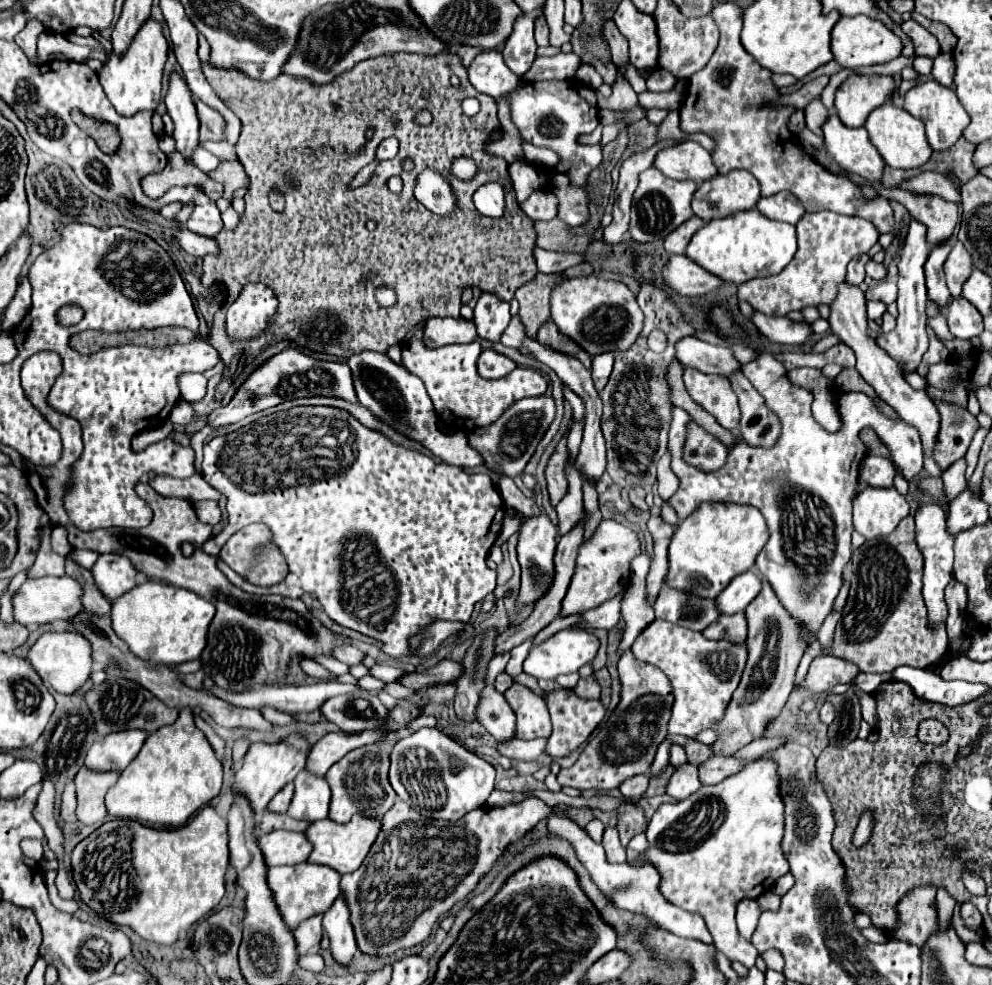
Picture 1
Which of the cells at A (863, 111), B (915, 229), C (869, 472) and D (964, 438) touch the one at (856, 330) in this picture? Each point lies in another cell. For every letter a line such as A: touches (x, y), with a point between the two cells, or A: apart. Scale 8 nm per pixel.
A: apart
B: touches (888, 354)
C: apart
D: touches (935, 436)

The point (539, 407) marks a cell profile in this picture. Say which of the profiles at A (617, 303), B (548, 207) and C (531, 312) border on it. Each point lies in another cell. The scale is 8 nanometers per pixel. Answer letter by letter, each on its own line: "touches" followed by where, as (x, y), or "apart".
A: apart
B: apart
C: apart

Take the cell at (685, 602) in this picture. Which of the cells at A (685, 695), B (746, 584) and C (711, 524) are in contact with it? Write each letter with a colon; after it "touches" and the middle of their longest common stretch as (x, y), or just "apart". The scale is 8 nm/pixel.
A: touches (678, 624)
B: touches (717, 606)
C: touches (688, 591)

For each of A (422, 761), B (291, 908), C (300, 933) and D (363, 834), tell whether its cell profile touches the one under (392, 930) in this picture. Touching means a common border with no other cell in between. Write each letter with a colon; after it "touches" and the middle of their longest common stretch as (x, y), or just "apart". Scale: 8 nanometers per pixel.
A: touches (436, 818)
B: touches (339, 885)
C: apart
D: touches (368, 851)

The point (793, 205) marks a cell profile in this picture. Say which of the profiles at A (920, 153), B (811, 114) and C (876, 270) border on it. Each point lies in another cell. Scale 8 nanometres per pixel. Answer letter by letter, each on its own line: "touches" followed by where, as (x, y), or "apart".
A: apart
B: apart
C: apart

